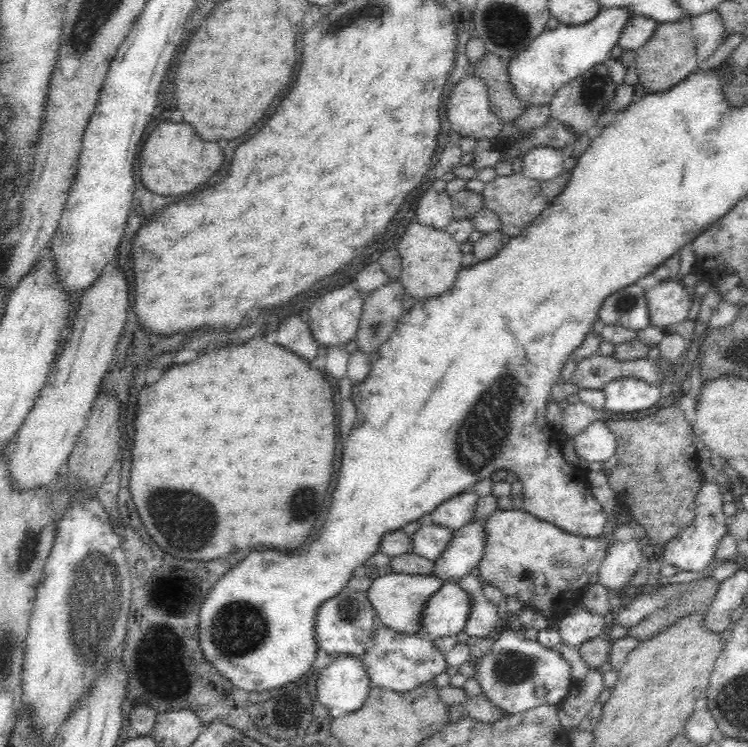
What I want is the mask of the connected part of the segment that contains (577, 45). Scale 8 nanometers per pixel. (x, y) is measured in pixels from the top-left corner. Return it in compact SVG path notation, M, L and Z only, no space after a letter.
M626 6L604 8L596 18L582 25L560 23L554 30L540 34L528 51L522 51L509 64L509 74L516 87L516 93L528 106L538 103L550 103L554 93L572 78L590 70L598 63L604 63L612 48L619 42L624 26L633 12Z

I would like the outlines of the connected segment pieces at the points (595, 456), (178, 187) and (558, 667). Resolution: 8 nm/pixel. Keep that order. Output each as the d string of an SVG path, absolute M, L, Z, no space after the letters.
M602 421L591 422L573 439L578 455L589 463L608 460L617 448L614 433Z
M166 122L150 132L143 146L138 165L141 182L160 196L180 196L206 187L222 168L224 154L216 142L204 142L190 124Z
M507 627L498 639L494 639L488 654L479 657L473 664L476 666L474 677L480 681L481 692L508 714L516 714L540 704L558 706L568 696L574 680L570 675L570 664L559 649L546 648L538 641L526 639L521 633Z

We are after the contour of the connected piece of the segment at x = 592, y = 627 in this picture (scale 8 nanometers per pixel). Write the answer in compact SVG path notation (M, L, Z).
M576 602L568 614L560 619L561 642L578 651L584 642L600 635L607 624L607 618L593 614L582 602Z

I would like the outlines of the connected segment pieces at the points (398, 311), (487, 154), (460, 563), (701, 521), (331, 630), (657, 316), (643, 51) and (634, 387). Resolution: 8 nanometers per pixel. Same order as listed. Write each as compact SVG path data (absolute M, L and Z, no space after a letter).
M398 279L364 295L364 306L355 340L360 351L377 351L398 326L404 313L405 289Z
M550 115L543 125L535 126L534 128L526 129L526 127L520 127L518 123L505 124L499 130L498 136L492 139L481 139L477 142L477 148L474 152L474 163L472 166L479 170L484 167L493 167L498 162L506 161L510 164L514 162L514 158L526 157L533 149L542 148L556 148L563 149L568 145L572 145L580 138L581 134L578 131L574 131L572 125L556 121L556 118Z
M480 518L455 530L449 548L434 563L436 577L454 582L465 574L476 572L486 551L486 524L487 519Z
M706 482L703 484L700 493L697 495L695 504L695 518L692 524L686 529L680 531L674 538L664 546L664 561L674 565L677 571L699 572L704 570L715 559L716 548L726 534L729 526L723 511L724 493L723 486L718 482Z
M346 586L342 592L330 600L326 600L317 614L316 641L320 649L332 657L340 654L360 656L366 650L372 648L374 636L377 634L379 614L368 598L366 591L348 589Z
M679 278L662 281L645 295L652 326L666 328L688 319L693 296L689 295Z
M682 18L682 21L674 23L660 23L648 43L635 50L633 68L645 92L659 93L668 90L686 81L694 72L698 72L698 58L692 30L691 18Z
M624 376L604 386L605 410L608 412L638 412L653 407L661 398L657 386L639 378Z

